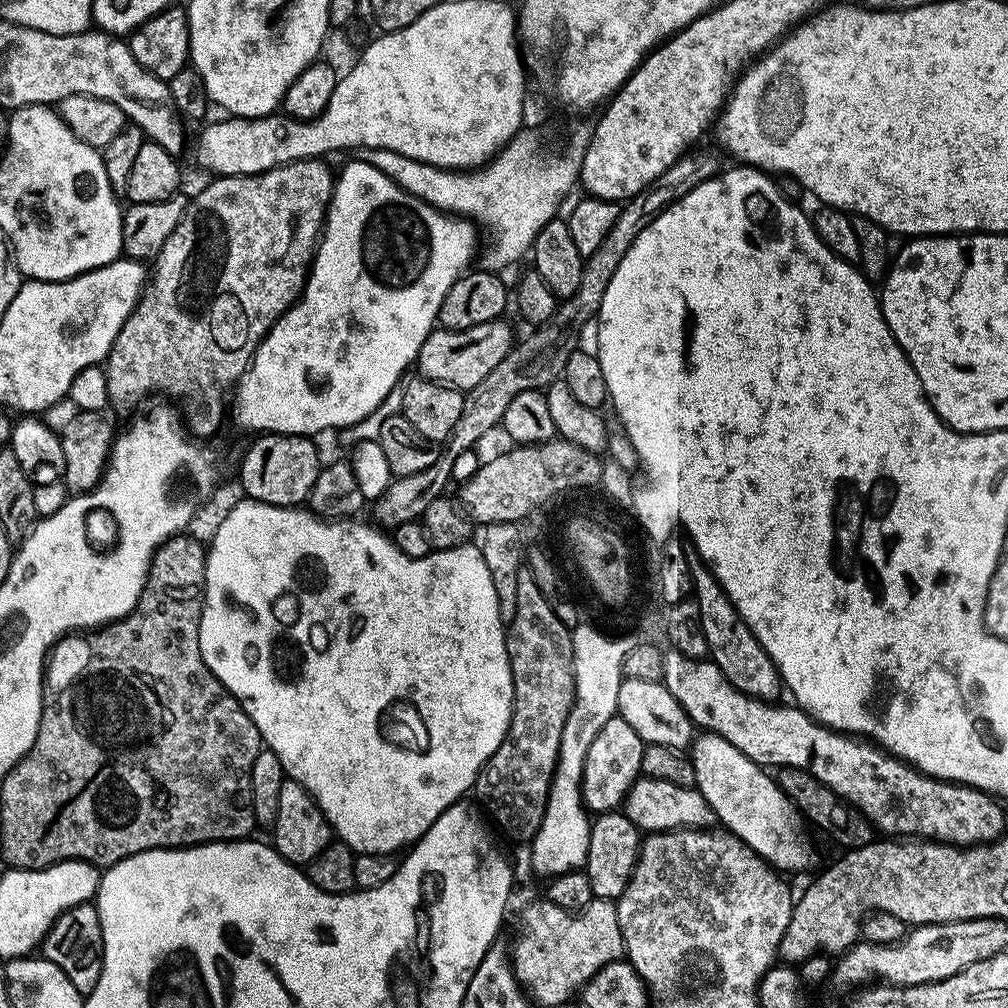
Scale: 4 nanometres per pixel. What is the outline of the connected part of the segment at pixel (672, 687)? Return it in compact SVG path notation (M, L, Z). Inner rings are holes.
M675 650L665 651L662 683L670 690L670 694L674 694L674 698L678 698L697 729L715 732L717 736L726 738L730 746L742 750L742 754L746 754L746 758L750 758L755 764L776 764L777 769L807 768L811 776L830 786L834 794L838 794L861 812L872 823L873 829L885 837L927 838L939 840L942 844L954 844L958 848L970 848L973 844L987 844L989 840L998 840L1005 835L1004 812L1000 809L1001 801L997 797L971 788L968 784L936 780L863 738L835 732L825 724L820 724L798 706L776 708L780 706L766 700L756 700L742 690L730 686L726 674L722 674L722 670L718 670L711 659L695 660Z

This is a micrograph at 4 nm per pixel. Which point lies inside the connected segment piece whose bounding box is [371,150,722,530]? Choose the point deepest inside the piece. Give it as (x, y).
(538, 362)

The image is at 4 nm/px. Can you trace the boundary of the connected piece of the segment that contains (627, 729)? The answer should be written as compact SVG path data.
M619 714L612 716L610 722L598 730L598 738L590 742L590 754L586 754L586 766L580 783L584 791L584 807L589 813L615 812L623 805L630 786L641 775L645 747L644 740L634 734L633 728Z

